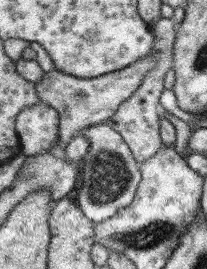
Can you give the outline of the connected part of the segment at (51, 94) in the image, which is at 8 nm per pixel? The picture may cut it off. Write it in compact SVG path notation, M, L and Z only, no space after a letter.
M150 50L140 61L131 64L130 67L96 78L79 79L58 71L45 72L43 78L34 84L34 89L40 102L57 111L58 135L53 147L49 147L45 153L39 154L49 154L51 150L57 148L64 149L75 136L74 134L81 132L85 127L99 125L104 121L108 122L117 107L141 85L145 73L149 73L153 69L153 64L154 53L153 50Z

